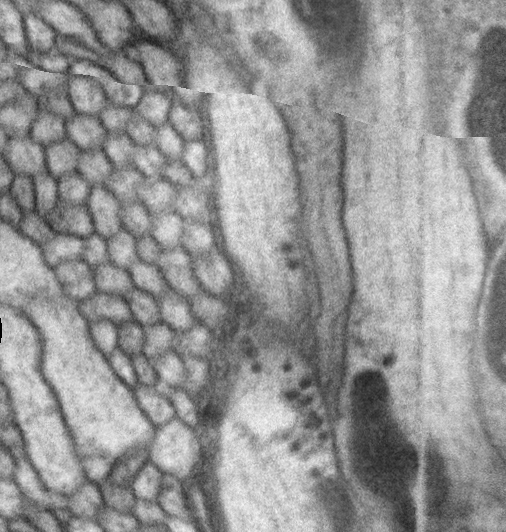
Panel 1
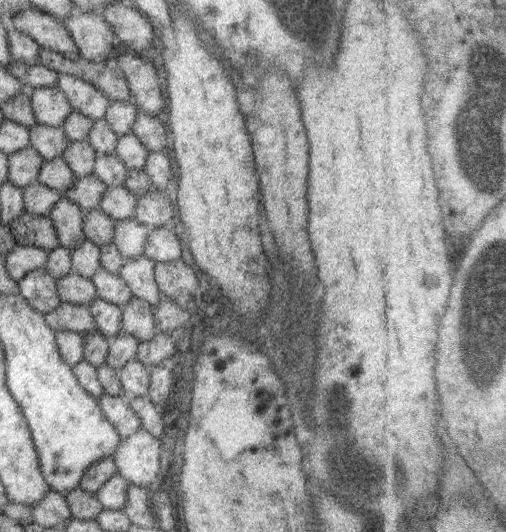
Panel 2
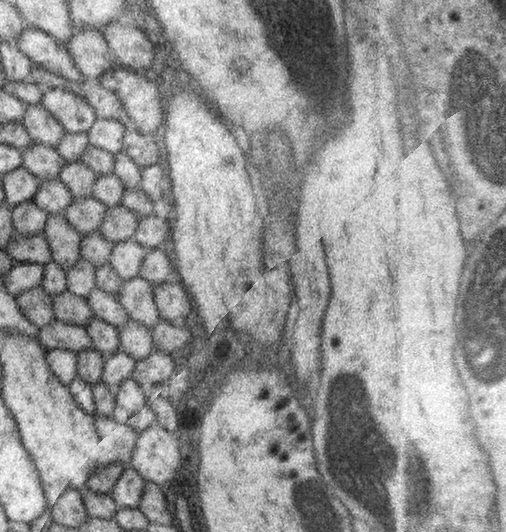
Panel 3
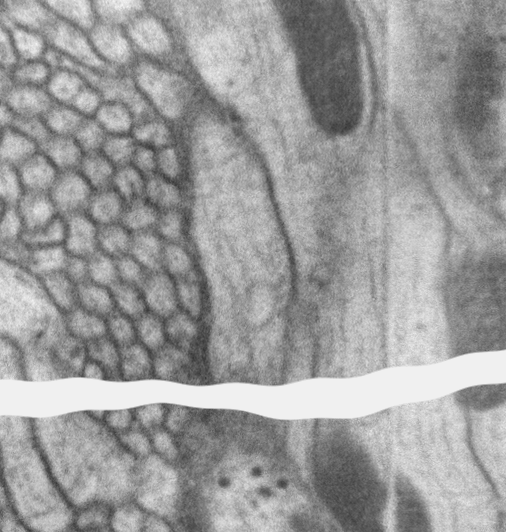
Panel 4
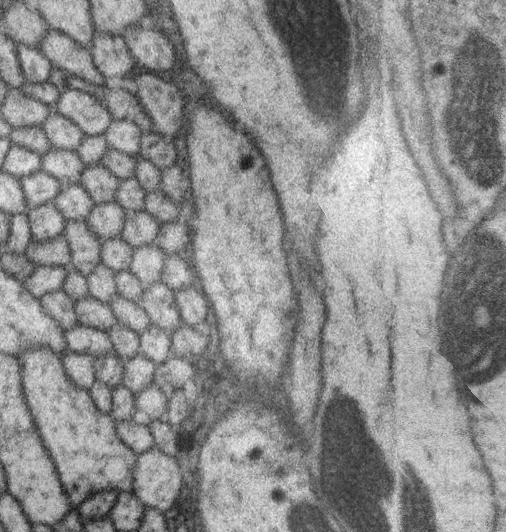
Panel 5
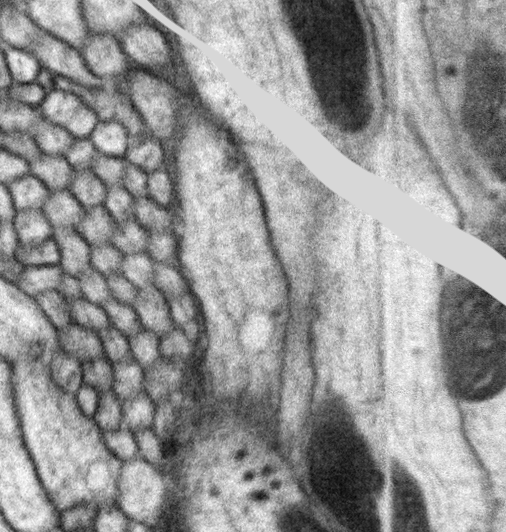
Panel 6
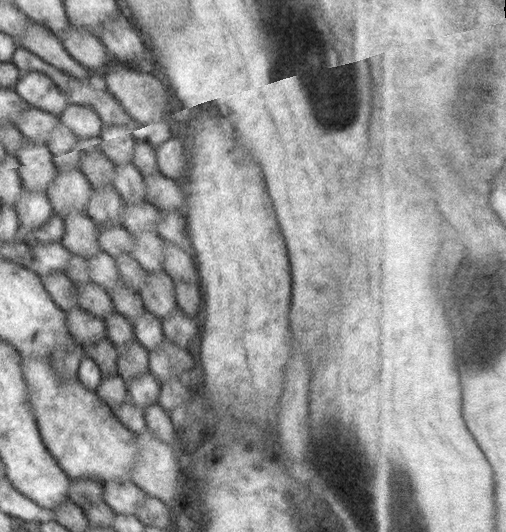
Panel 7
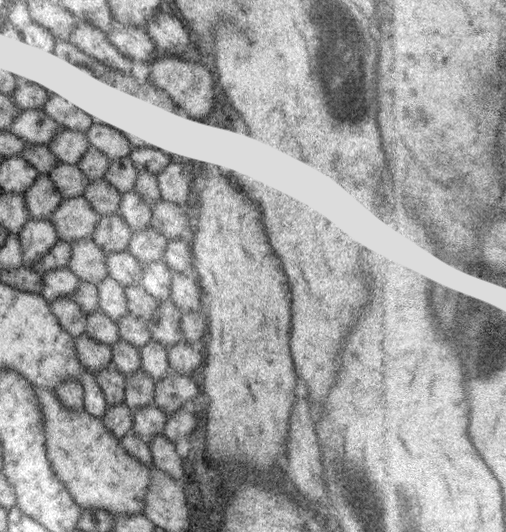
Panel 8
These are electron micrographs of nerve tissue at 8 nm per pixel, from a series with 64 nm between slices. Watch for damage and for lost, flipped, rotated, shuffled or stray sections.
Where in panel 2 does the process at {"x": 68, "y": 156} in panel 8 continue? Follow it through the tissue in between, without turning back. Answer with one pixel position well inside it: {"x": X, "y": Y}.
{"x": 51, "y": 108}

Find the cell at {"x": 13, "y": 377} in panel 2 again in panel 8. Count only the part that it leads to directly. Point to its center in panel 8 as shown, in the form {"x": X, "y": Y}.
{"x": 98, "y": 473}

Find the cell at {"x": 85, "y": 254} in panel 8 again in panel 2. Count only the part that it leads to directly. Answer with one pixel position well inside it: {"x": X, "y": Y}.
{"x": 68, "y": 219}

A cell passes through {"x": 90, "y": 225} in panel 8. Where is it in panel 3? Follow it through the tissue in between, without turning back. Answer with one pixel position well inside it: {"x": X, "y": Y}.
{"x": 52, "y": 197}

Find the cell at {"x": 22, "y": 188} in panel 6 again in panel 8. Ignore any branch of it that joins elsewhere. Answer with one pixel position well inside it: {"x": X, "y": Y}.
{"x": 42, "y": 198}

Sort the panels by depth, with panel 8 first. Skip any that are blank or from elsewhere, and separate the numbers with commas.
8, 7, 4, 6, 5, 3, 1, 2

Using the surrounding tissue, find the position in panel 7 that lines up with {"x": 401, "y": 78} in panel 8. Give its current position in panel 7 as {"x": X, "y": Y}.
{"x": 390, "y": 83}

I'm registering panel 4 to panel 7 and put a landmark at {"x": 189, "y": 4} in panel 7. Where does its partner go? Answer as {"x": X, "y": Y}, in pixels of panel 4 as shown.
{"x": 220, "y": 3}

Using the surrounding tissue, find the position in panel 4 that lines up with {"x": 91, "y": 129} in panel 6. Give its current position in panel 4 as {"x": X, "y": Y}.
{"x": 97, "y": 107}

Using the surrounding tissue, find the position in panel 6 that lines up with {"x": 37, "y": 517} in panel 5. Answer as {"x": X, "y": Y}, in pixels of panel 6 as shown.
{"x": 18, "y": 524}

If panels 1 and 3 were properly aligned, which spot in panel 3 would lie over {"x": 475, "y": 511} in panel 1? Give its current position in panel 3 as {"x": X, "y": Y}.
{"x": 455, "y": 510}

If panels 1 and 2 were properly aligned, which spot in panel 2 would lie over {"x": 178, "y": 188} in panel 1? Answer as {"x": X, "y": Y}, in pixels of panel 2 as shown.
{"x": 144, "y": 201}

